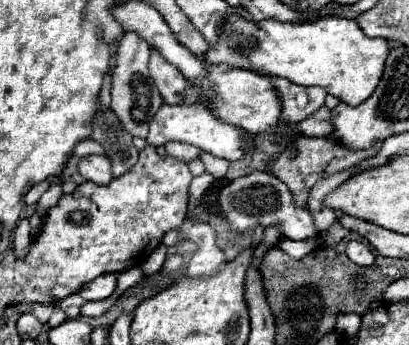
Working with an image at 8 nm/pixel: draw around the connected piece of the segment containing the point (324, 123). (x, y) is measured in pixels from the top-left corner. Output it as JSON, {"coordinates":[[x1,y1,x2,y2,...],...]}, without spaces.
{"coordinates":[[321,108,317,110,317,114,311,114,309,118,305,118,303,122,297,124,297,132,305,134,305,136,329,136,331,132,331,112,329,108]]}

